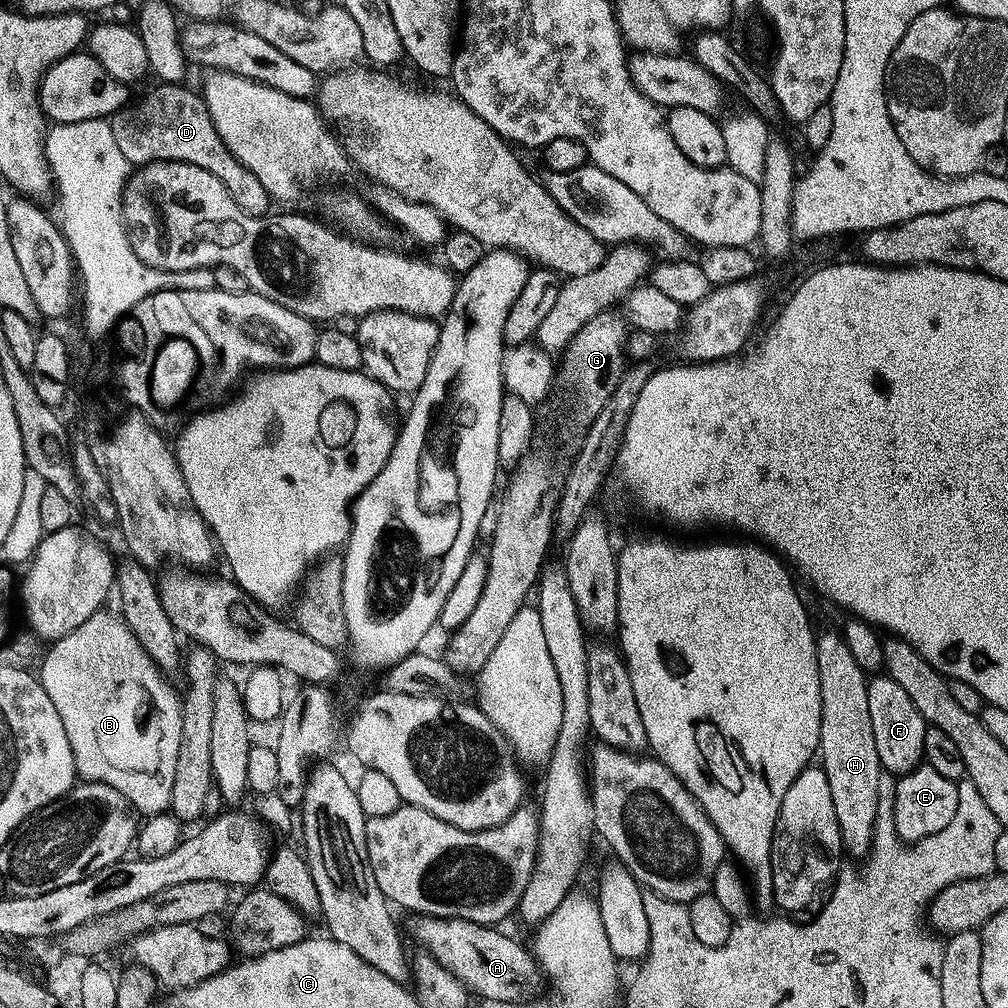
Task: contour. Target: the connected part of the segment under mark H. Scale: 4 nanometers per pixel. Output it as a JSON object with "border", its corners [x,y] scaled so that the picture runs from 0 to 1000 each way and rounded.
{"border":[[[814,626],[811,630],[810,656],[815,688],[812,750],[817,753],[815,765],[821,769],[837,840],[852,851],[857,851],[865,840],[865,825],[869,822],[871,796],[875,789],[875,763],[871,740],[867,740],[867,720],[863,720],[862,672],[851,661],[851,657],[847,657],[847,649],[843,649],[843,641],[839,641],[832,626]]]}

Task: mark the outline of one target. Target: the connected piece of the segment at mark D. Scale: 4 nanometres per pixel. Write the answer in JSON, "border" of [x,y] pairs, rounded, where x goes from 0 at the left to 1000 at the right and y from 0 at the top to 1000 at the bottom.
{"border":[[[159,81],[154,85],[156,87],[149,88],[140,99],[132,98],[109,116],[113,141],[117,143],[117,149],[125,153],[128,163],[138,165],[154,159],[172,159],[200,165],[200,169],[208,169],[208,173],[212,173],[212,177],[224,185],[232,200],[236,200],[244,212],[267,213],[268,196],[260,181],[256,181],[256,177],[252,177],[252,173],[248,173],[248,169],[244,169],[244,165],[240,165],[240,161],[228,153],[216,129],[212,129],[212,121],[202,103],[201,94],[183,87],[182,82]]]}

